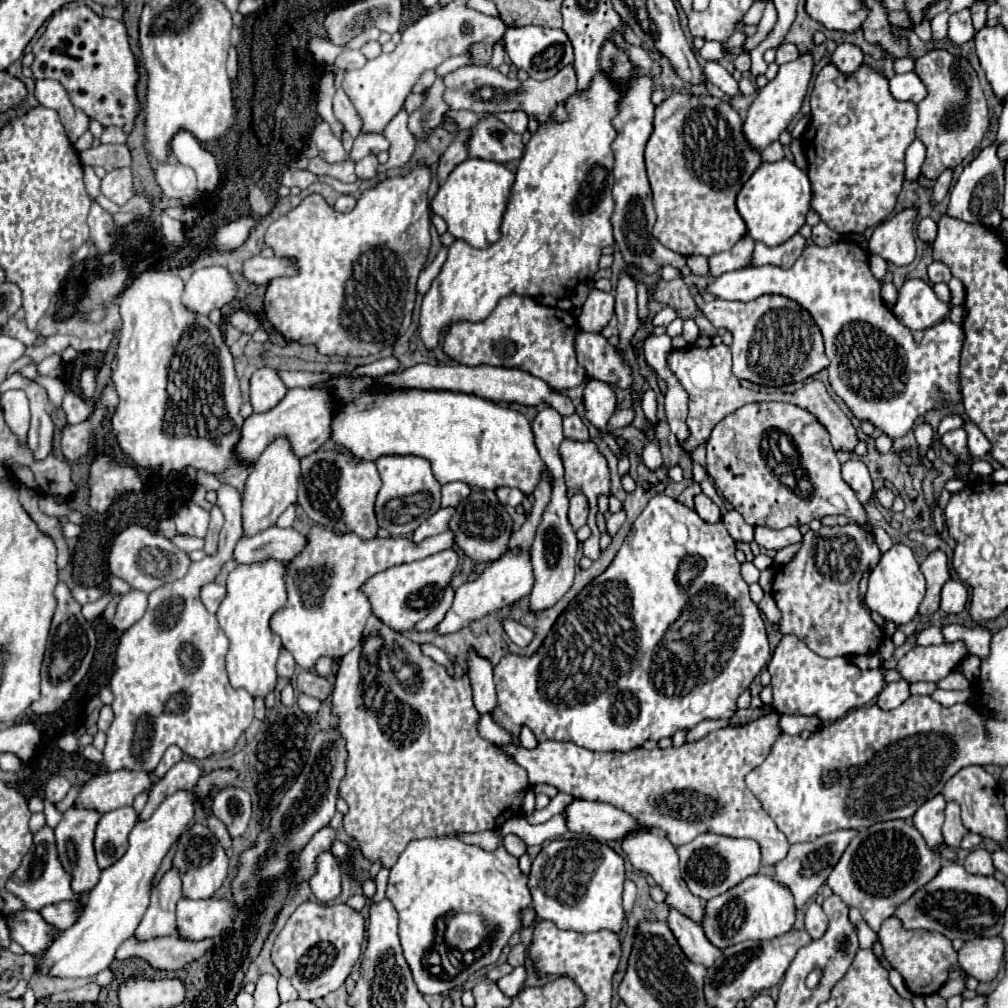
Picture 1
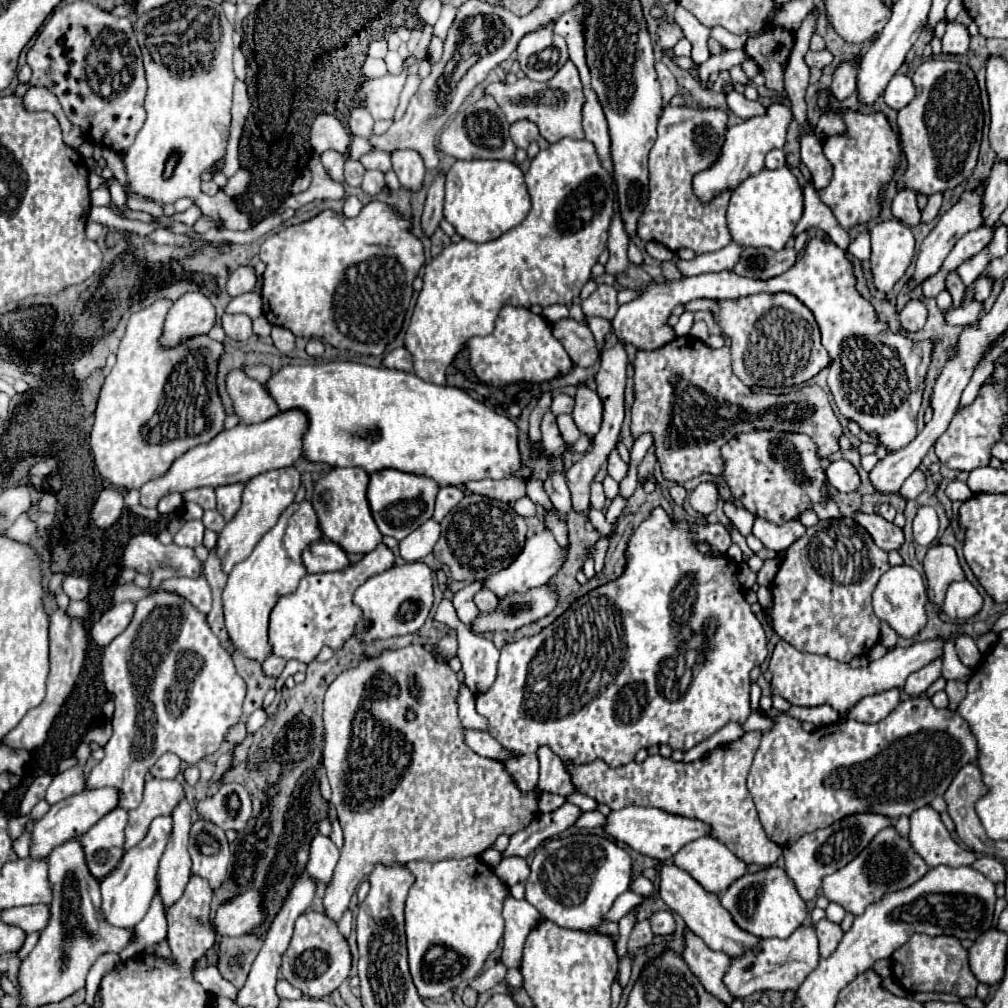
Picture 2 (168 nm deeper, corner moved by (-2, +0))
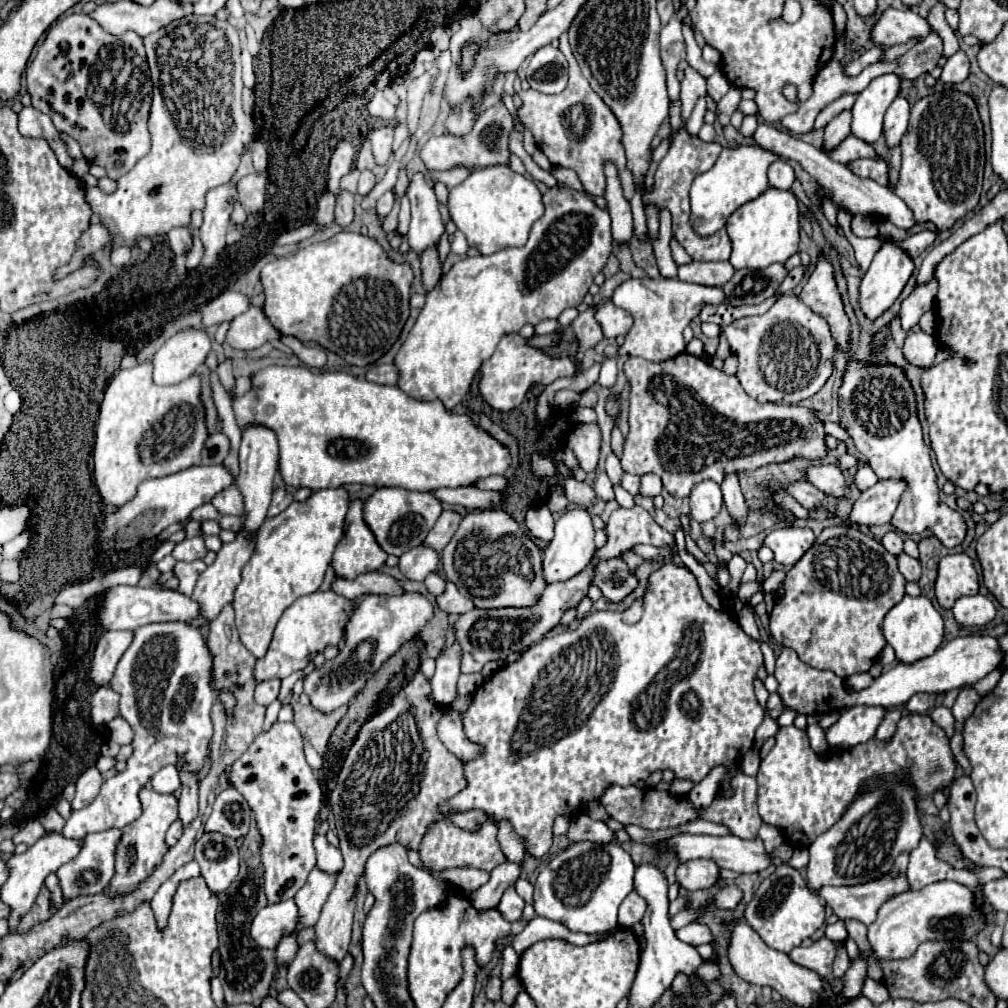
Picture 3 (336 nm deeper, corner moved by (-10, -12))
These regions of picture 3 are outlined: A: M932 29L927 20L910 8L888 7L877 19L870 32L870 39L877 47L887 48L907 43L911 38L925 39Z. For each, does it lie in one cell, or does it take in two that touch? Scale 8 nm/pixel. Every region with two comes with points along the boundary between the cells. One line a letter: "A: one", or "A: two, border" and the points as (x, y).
A: one

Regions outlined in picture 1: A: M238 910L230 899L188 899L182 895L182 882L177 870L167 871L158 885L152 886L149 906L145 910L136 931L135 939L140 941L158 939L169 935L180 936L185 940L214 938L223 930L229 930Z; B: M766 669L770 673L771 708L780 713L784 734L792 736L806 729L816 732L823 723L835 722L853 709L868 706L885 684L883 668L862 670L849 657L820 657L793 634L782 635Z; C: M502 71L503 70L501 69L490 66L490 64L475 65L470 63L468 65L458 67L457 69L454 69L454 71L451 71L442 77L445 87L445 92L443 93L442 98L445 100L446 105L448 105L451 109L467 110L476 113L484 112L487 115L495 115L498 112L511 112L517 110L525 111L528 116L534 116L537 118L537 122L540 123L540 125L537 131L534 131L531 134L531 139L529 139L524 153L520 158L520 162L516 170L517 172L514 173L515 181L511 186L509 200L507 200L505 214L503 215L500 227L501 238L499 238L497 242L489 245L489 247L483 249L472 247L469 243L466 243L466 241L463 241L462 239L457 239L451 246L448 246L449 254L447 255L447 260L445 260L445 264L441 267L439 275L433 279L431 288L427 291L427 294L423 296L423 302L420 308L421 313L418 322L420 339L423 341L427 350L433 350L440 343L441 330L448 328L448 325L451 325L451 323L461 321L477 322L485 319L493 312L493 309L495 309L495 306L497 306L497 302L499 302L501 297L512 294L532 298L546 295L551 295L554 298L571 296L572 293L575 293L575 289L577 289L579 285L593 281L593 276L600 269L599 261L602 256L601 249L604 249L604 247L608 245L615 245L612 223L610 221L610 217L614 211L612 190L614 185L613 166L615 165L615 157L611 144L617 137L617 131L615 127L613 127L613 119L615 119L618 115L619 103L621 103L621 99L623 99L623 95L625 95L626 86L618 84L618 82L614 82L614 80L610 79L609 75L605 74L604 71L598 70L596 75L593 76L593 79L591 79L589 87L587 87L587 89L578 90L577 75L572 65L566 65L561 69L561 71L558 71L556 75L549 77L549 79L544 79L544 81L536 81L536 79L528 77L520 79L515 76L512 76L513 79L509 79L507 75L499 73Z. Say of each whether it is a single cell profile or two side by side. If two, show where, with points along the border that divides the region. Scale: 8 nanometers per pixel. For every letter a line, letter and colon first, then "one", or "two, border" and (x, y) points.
A: two, border (184, 896), (175, 906), (175, 930), (177, 932)
B: two, border (782, 718), (787, 714), (813, 715), (823, 722)
C: two, border (578, 90), (561, 104), (566, 112), (564, 119), (552, 115), (540, 124)

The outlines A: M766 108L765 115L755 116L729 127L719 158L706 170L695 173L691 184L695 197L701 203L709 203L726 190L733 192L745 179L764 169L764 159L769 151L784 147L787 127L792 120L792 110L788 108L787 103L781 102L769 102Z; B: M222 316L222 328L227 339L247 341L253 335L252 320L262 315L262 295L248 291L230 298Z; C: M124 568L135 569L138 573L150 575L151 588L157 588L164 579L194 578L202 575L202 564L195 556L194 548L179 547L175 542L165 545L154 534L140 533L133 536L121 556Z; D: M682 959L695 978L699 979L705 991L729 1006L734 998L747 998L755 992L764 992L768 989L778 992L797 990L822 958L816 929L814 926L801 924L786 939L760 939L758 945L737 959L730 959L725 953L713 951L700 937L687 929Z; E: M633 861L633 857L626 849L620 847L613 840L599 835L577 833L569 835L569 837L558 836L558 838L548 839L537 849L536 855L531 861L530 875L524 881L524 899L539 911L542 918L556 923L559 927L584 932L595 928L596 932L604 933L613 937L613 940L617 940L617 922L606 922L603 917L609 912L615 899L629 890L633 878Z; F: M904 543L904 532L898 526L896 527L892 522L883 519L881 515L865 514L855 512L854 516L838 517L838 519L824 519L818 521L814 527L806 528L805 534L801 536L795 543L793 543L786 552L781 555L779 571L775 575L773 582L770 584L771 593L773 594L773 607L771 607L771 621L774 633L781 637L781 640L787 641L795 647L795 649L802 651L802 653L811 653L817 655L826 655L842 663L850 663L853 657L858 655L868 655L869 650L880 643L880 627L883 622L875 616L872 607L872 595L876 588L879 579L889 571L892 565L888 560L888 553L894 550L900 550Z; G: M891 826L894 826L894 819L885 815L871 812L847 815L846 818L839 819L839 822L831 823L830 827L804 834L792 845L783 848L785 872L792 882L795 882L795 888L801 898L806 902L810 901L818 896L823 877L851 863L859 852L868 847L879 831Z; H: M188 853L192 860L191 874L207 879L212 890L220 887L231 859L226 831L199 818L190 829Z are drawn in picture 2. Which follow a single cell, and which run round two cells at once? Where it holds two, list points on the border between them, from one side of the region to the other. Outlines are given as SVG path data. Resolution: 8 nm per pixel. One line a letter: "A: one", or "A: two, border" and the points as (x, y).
A: one
B: two, border (225, 314), (244, 313), (252, 319)
C: one
D: two, border (731, 959), (723, 975), (723, 982), (727, 990), (734, 997)
E: one
F: two, border (854, 516), (854, 519), (872, 538), (873, 542), (887, 554)
G: one
H: one

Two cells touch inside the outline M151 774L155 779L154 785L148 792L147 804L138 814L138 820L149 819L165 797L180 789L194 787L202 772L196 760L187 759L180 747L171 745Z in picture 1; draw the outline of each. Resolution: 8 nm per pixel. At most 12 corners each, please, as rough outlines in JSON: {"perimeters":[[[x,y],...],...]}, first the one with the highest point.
{"perimeters":[[[171,745],[151,772],[153,779],[162,779],[185,754]],[[196,760],[175,763],[155,779],[138,820],[149,819],[165,797],[194,787],[201,774]]]}

